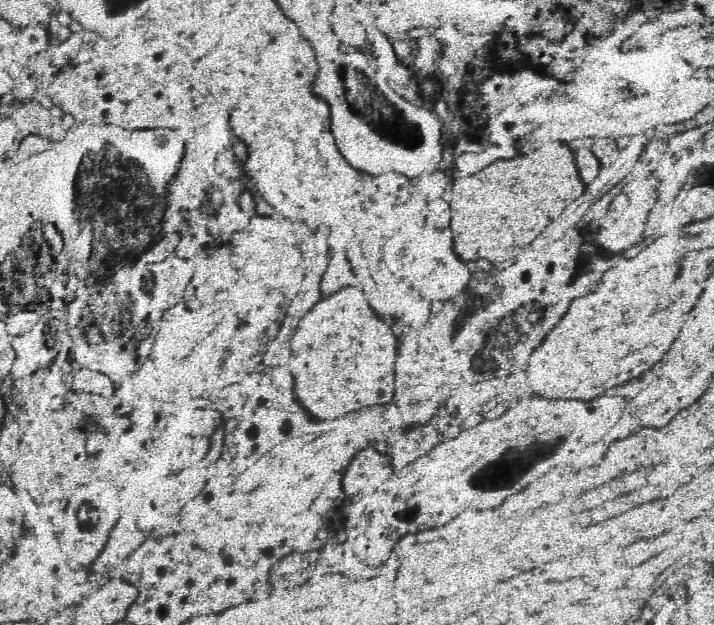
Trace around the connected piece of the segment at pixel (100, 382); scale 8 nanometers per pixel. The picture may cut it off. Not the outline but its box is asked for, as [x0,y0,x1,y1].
[71,369,113,395]

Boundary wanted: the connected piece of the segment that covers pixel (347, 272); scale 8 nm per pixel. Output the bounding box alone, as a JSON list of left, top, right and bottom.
[323,253,357,295]

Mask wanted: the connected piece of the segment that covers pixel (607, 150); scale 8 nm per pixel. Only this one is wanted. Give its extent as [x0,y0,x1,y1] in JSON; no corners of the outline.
[591,139,619,167]

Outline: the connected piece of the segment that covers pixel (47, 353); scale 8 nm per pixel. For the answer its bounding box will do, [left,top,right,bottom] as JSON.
[11,311,63,379]

